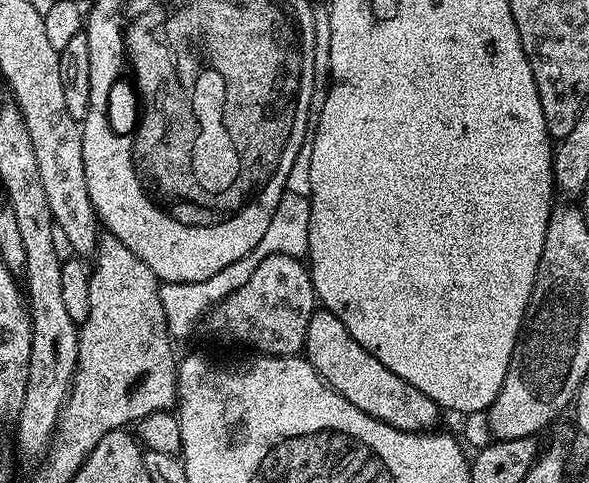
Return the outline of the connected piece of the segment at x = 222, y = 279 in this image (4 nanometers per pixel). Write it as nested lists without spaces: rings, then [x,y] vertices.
[[[284,192],[277,208],[273,212],[273,220],[269,220],[269,228],[265,228],[265,236],[257,243],[257,248],[241,260],[229,264],[229,268],[221,268],[221,272],[213,272],[209,280],[200,282],[163,282],[159,288],[161,308],[165,308],[167,330],[172,339],[187,338],[195,330],[195,322],[202,323],[209,311],[216,304],[230,296],[237,288],[249,284],[249,276],[257,272],[257,264],[274,254],[284,254],[302,259],[309,248],[309,216],[311,200],[305,195],[293,195]]]

